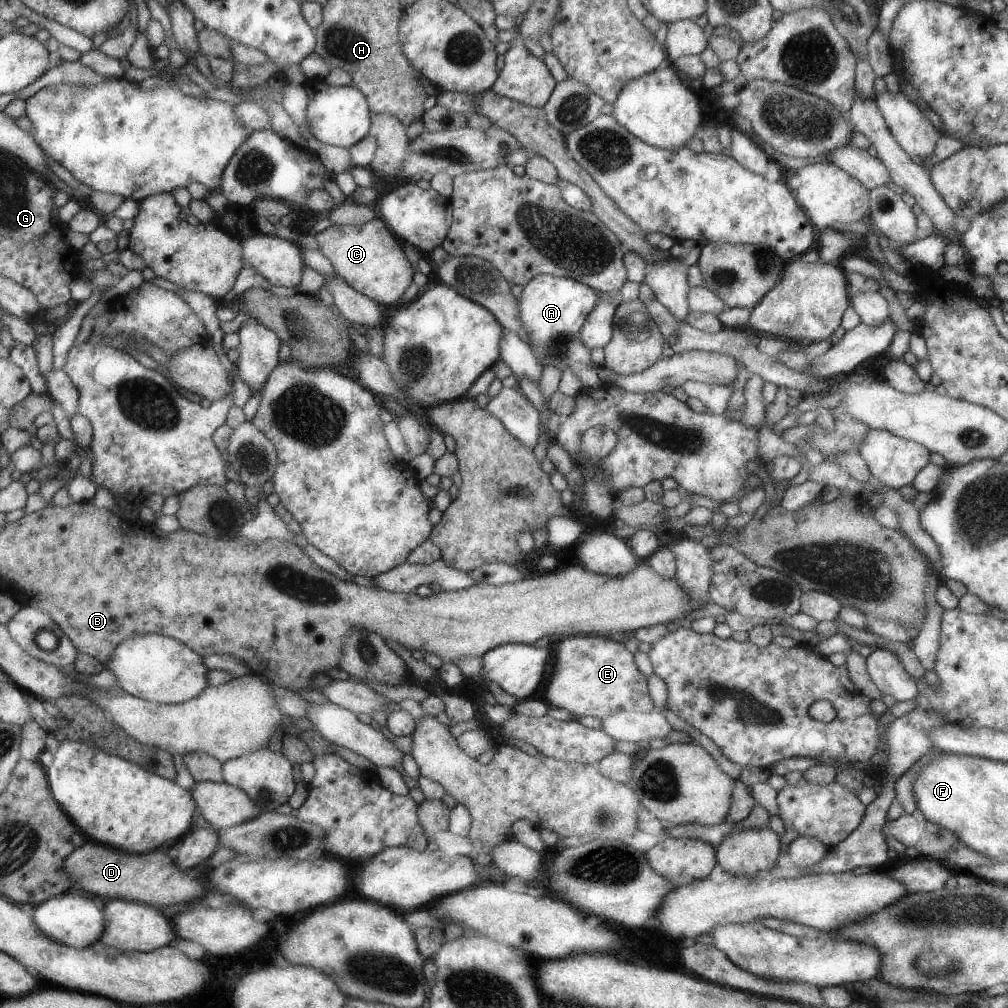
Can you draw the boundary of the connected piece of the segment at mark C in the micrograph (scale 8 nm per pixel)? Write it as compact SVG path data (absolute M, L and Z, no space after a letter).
M378 217L357 225L332 225L315 233L319 252L329 260L337 276L353 290L372 301L391 306L401 299L401 294L412 284L413 269L403 253L399 238Z

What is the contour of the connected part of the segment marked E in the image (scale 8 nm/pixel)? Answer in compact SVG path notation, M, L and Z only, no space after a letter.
M571 635L557 641L554 648L555 664L551 668L543 694L543 700L550 707L565 708L571 718L594 716L599 719L609 716L619 709L638 713L650 713L654 710L651 698L647 693L646 676L639 672L633 663L633 655L627 651L623 643L601 635Z

